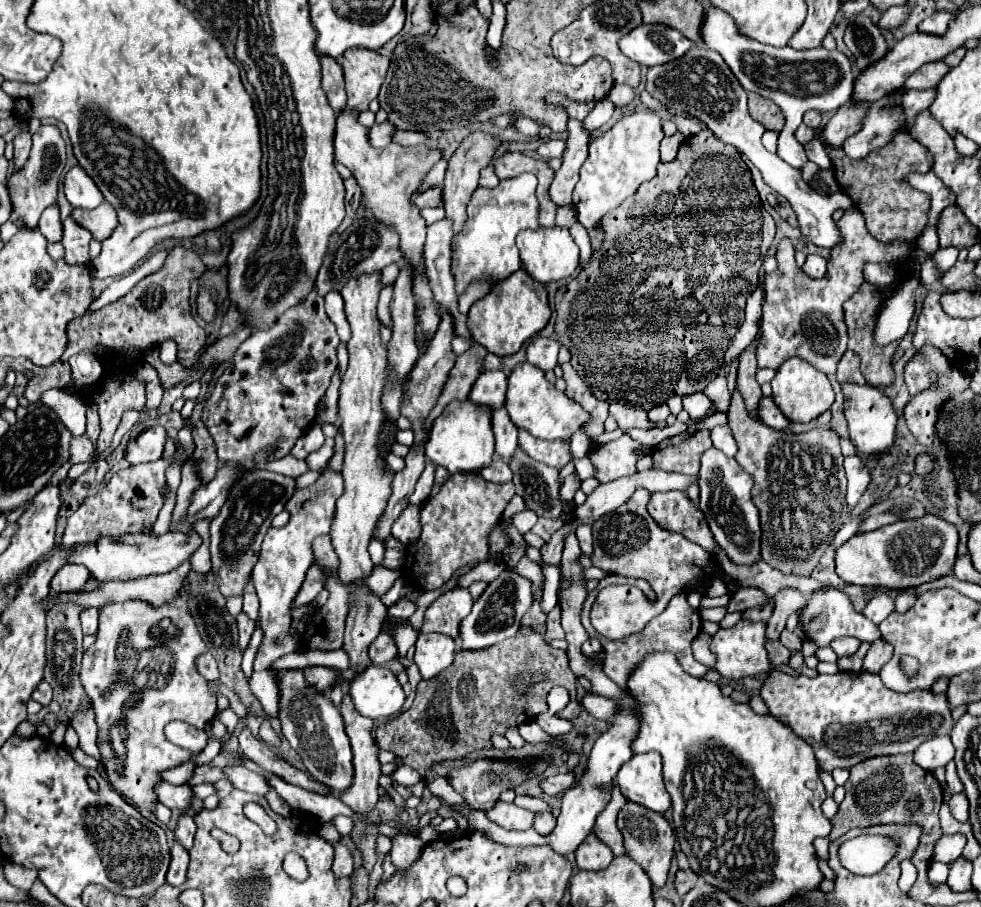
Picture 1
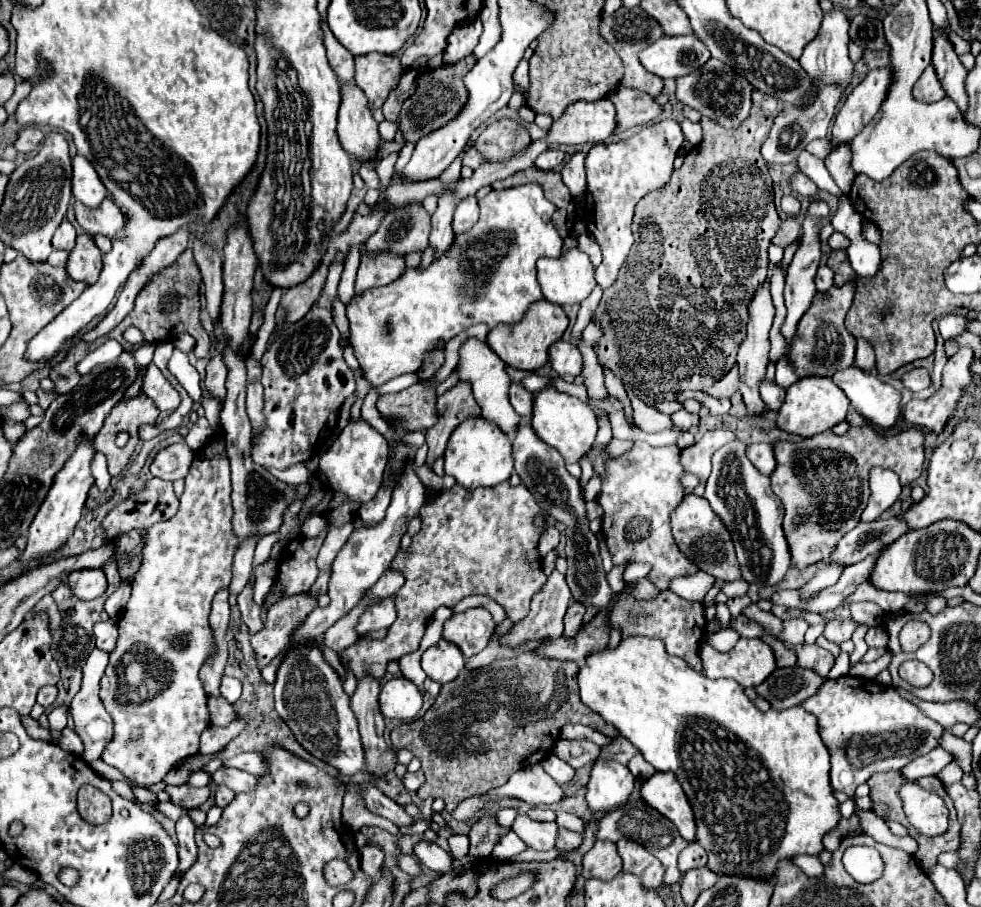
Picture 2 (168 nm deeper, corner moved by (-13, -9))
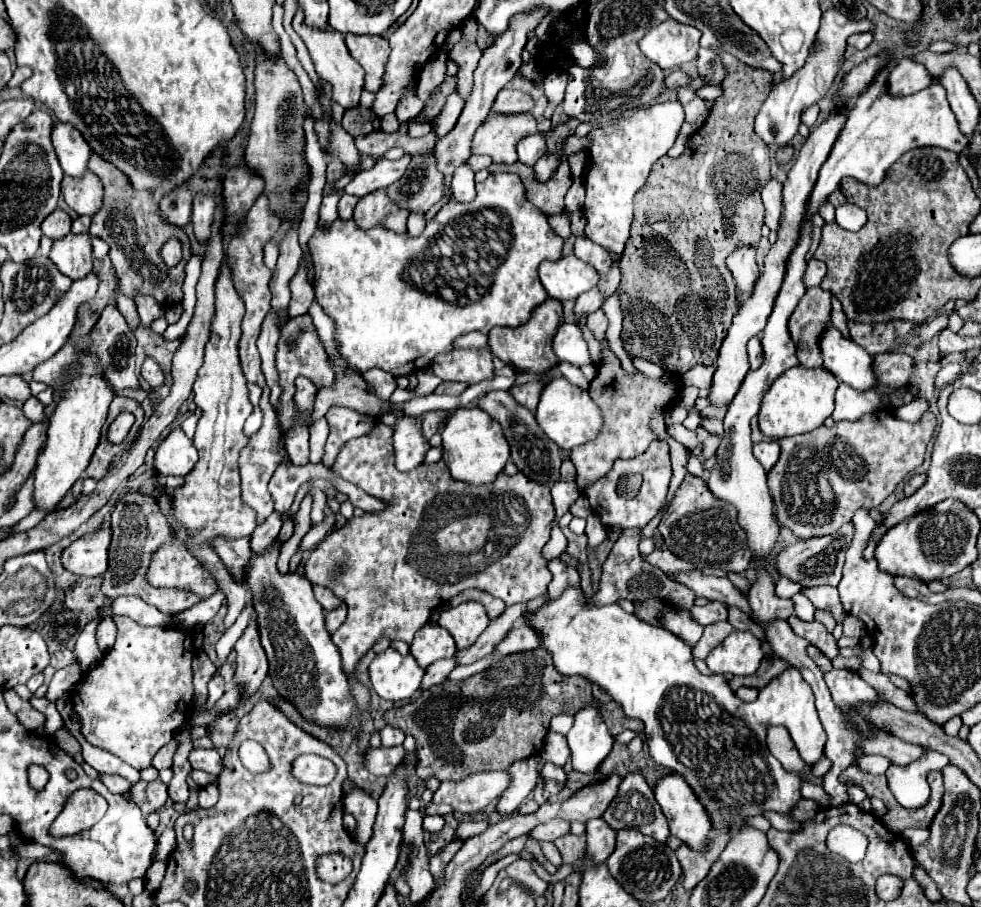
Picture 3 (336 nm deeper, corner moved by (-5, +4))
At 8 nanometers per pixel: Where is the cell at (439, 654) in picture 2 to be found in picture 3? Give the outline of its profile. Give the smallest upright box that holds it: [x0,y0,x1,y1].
[411,623,457,669]

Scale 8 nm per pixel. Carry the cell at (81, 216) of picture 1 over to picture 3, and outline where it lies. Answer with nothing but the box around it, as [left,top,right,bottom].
[61,171,103,217]

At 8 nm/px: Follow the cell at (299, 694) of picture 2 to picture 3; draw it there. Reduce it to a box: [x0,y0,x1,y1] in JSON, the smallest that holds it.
[245,537,355,727]

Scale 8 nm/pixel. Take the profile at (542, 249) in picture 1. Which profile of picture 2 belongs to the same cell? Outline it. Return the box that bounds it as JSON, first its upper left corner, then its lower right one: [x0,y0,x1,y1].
[537,246,595,306]

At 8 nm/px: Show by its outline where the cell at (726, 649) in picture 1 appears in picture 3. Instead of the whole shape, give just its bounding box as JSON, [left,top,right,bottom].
[707,631,763,675]

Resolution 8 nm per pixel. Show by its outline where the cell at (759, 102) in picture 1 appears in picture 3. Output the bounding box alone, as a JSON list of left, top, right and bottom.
[619,49,773,375]

